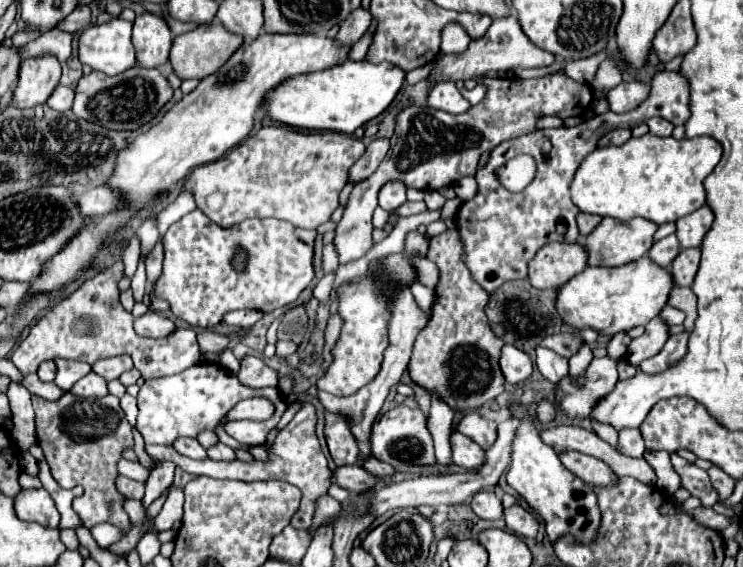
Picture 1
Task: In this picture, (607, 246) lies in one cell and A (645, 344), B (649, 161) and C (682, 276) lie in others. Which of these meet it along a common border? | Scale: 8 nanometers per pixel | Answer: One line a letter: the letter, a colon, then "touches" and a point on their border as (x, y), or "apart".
A: apart
B: touches (632, 218)
C: apart

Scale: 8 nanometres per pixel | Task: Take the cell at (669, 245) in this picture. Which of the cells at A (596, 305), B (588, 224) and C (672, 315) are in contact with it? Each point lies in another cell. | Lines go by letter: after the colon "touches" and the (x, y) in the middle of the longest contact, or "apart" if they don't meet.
A: touches (656, 262)
B: apart
C: apart

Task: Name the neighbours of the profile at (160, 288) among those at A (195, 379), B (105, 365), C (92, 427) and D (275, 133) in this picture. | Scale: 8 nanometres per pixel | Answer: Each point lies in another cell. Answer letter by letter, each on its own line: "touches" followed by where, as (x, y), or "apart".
A: apart
B: apart
C: apart
D: touches (252, 217)

